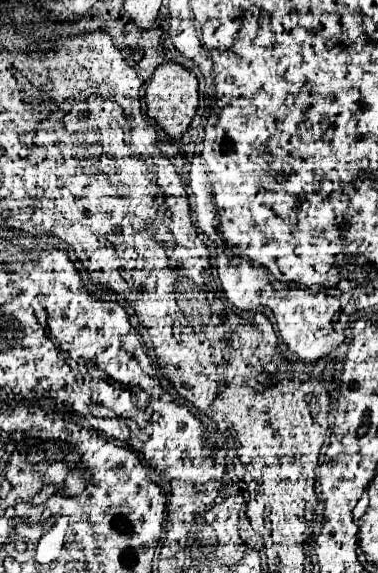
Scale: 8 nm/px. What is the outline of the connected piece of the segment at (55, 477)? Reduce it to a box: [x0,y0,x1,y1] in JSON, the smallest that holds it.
[43,461,71,490]

